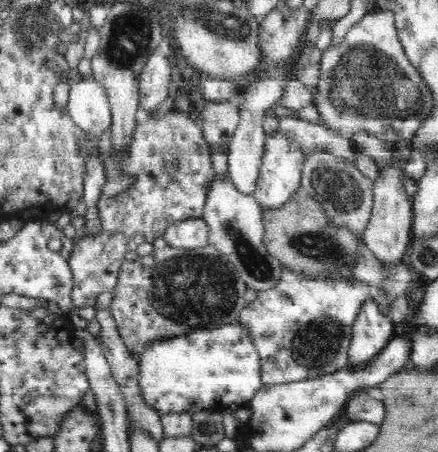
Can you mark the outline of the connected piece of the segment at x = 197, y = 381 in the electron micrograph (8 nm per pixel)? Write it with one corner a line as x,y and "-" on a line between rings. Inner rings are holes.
238,320
220,326
219,328
197,330
190,332
189,334
170,337
167,340
155,340
154,342
151,342
151,344
147,344
145,348
141,350
141,356
138,357
137,366
139,375
141,375
141,378
138,380
138,390
141,391
141,398
145,399
145,403
149,403
149,407
153,407
153,410
163,415
185,412
185,410
191,410
191,412
187,413
195,414
197,410
203,410
203,408
205,408
205,410
207,410
207,408
215,410
217,404
229,404
229,406
231,406
233,402
235,402
235,407
239,407
239,402
251,400
251,398
256,395
256,392
264,387
260,373
260,356
257,352
256,345
253,344
251,332
244,326
241,326

